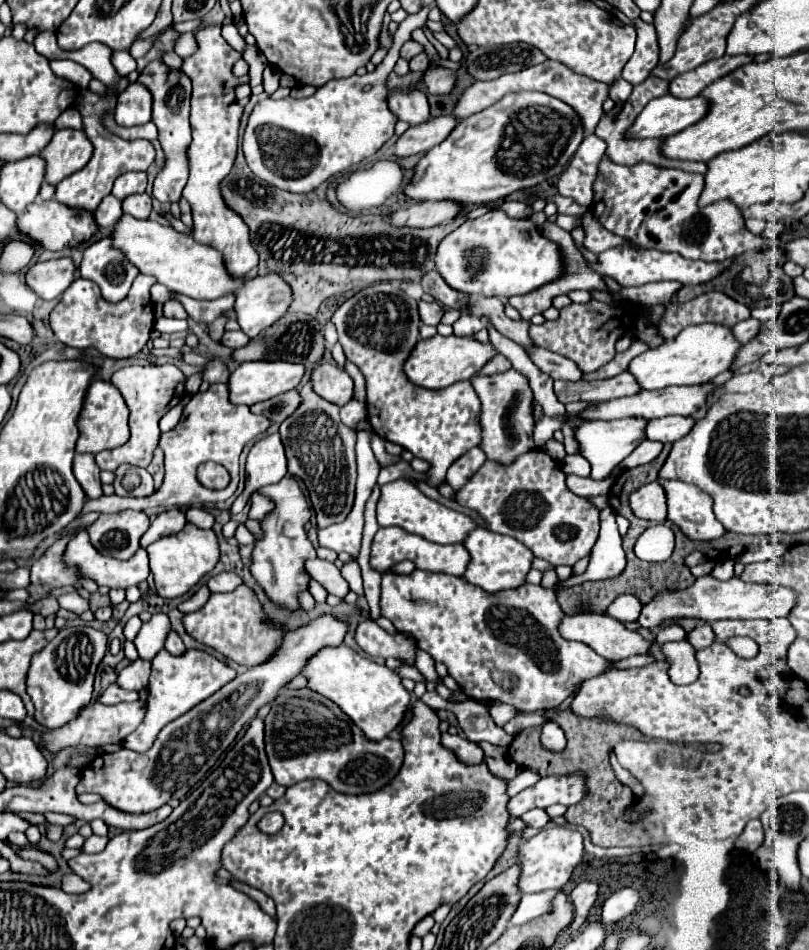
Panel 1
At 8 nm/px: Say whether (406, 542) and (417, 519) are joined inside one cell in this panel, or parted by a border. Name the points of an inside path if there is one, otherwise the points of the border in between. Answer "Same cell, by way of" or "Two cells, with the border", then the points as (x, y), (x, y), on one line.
Two cells, with the border (380, 527), (397, 526), (406, 529), (409, 533), (427, 538), (433, 543), (443, 545), (462, 543)

